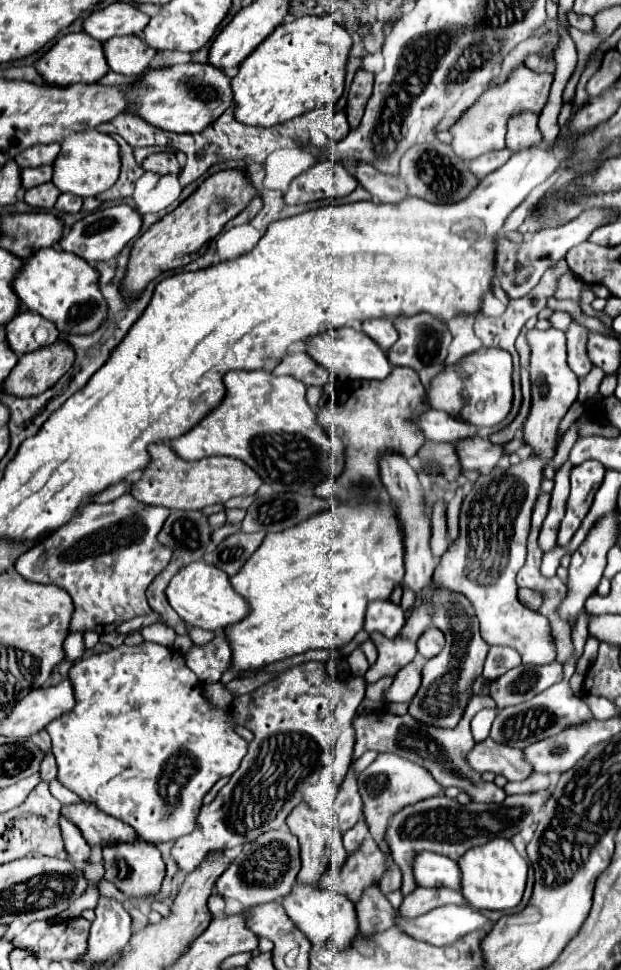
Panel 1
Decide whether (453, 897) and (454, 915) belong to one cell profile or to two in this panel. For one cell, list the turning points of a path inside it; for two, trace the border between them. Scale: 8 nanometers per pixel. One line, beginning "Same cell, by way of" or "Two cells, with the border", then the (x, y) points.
Two cells, with the border (398, 915), (401, 920), (414, 921), (415, 918), (423, 917), (423, 914), (431, 913), (431, 910), (441, 906), (468, 905)

